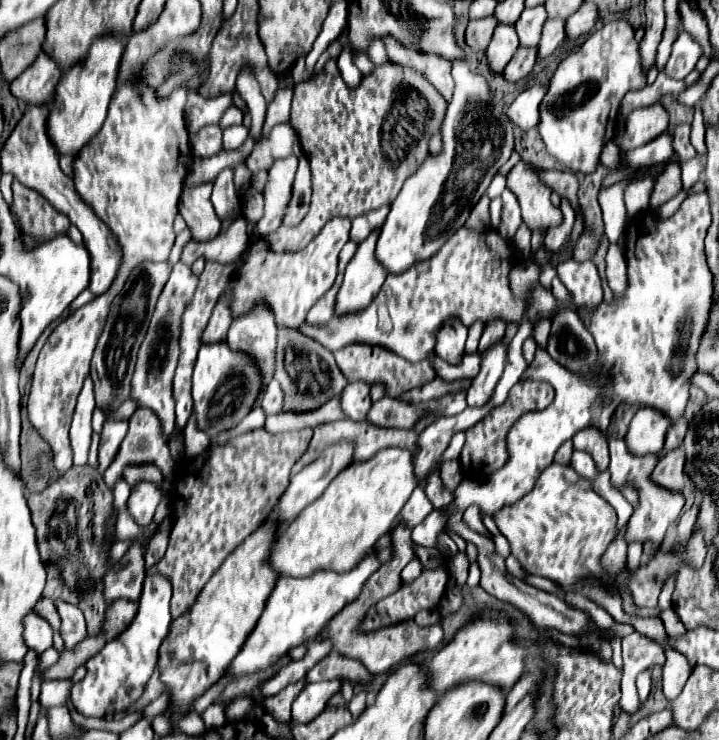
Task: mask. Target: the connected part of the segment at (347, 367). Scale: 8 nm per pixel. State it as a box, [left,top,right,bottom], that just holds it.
[334,343,436,397]

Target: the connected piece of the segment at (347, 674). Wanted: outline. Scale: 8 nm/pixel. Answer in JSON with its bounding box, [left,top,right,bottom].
[306,653,372,683]

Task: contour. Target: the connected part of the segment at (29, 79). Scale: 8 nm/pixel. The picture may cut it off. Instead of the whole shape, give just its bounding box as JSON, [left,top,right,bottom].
[10,53,62,105]

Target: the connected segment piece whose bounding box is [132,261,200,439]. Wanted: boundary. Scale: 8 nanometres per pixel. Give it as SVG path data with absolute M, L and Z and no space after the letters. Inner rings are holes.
M176 263L174 271L160 293L156 311L150 319L148 333L140 345L138 351L138 363L132 377L132 399L138 407L150 407L162 421L164 435L170 439L170 433L174 429L174 399L172 399L172 379L176 371L176 363L180 357L180 317L184 315L184 305L192 301L192 293L196 291L196 281L200 281L200 275L192 273L192 265Z

